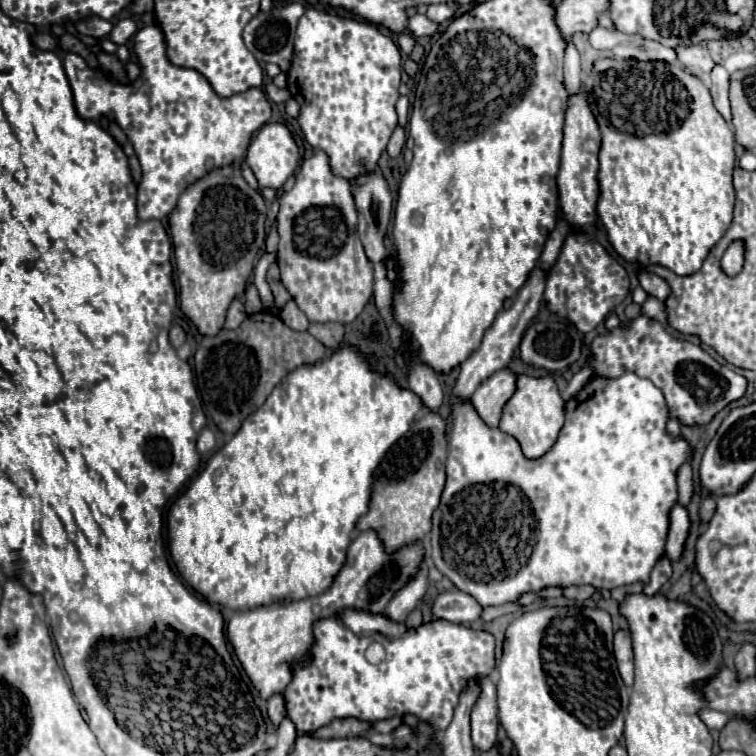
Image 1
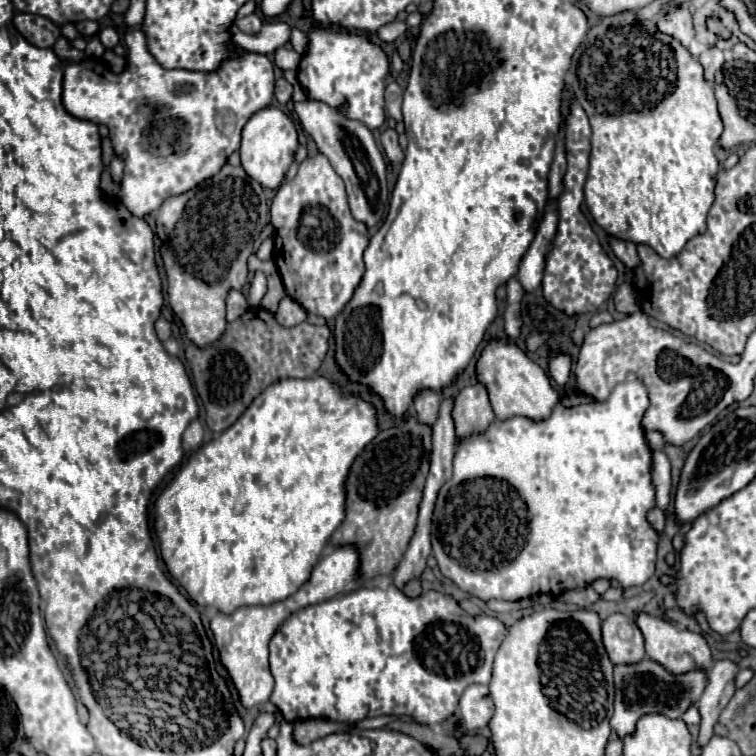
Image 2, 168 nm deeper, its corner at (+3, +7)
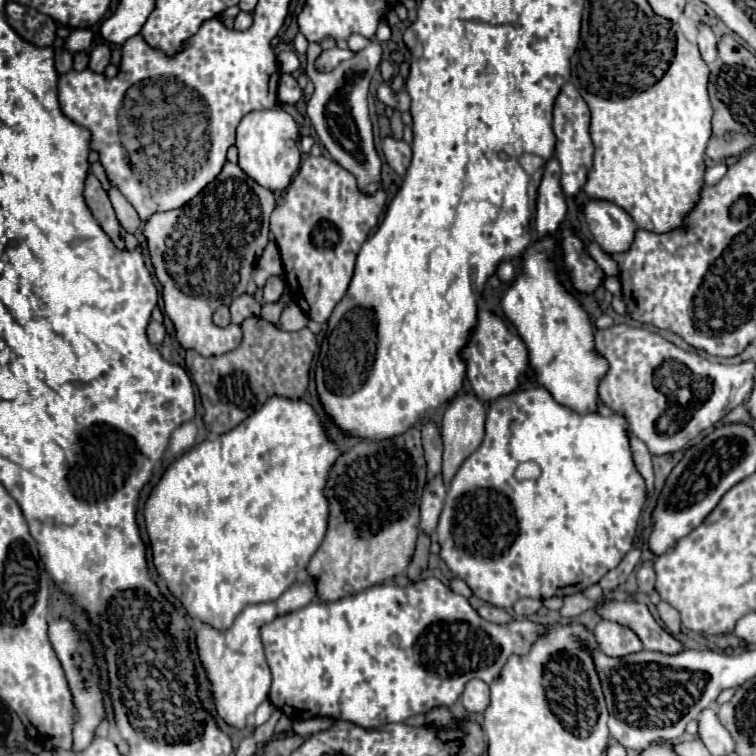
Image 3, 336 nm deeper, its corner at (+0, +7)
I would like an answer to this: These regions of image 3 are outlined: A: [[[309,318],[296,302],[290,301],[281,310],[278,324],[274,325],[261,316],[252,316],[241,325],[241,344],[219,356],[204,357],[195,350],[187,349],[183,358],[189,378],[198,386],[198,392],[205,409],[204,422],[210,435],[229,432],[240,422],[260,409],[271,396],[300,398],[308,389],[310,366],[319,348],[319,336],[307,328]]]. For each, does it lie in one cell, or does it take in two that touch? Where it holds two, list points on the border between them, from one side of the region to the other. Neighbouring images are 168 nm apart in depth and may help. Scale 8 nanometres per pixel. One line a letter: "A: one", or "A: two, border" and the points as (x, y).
A: two, border (274, 325), (287, 330), (305, 327)

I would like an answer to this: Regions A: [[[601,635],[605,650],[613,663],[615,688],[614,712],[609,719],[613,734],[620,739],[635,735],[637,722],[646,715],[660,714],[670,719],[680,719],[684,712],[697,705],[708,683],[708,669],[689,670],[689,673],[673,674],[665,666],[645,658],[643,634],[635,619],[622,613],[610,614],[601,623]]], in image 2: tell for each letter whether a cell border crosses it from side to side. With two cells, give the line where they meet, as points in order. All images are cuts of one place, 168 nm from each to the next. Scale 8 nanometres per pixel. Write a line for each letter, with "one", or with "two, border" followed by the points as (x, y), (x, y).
A: two, border (644, 658), (628, 664), (614, 665)

